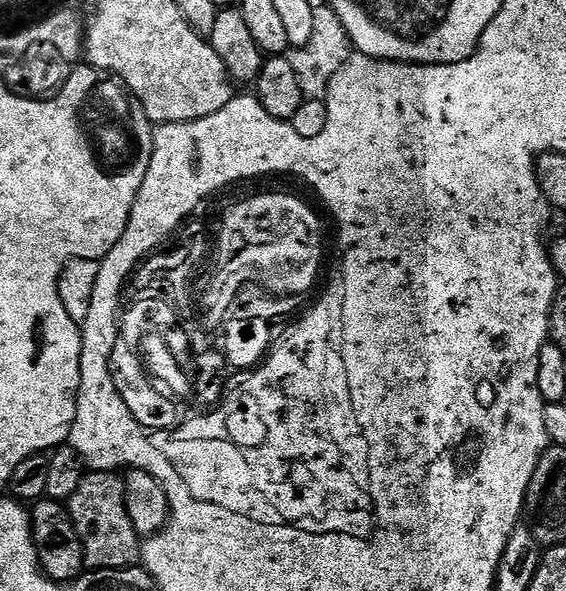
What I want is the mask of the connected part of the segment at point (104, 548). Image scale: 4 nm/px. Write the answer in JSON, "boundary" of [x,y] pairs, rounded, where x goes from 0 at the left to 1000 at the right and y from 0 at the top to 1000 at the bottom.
{"boundary":[[[163,795],[150,800],[138,832],[117,851],[120,870],[145,914],[148,956],[155,964],[219,964],[226,958],[247,958],[251,951],[251,912],[230,887],[230,866],[223,866],[219,810],[194,795]]]}

